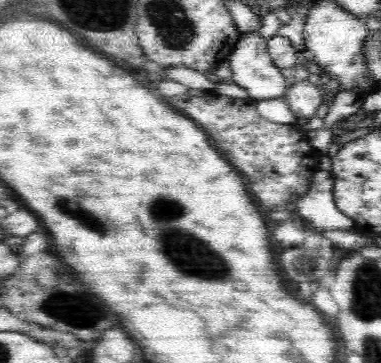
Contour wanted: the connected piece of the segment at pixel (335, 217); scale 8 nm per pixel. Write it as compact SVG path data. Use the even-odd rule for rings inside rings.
M319 170L313 174L308 192L295 201L297 217L307 222L312 233L347 231L354 227L354 221L337 209L333 188L333 174Z

